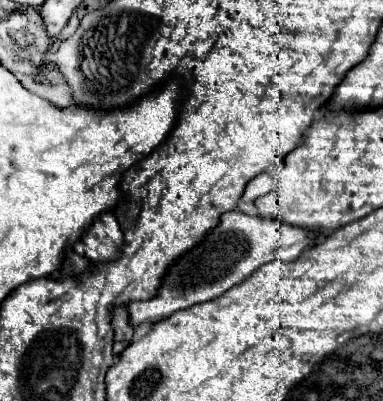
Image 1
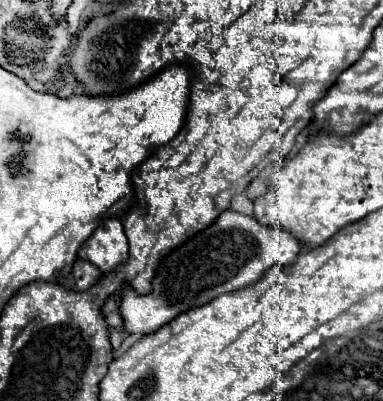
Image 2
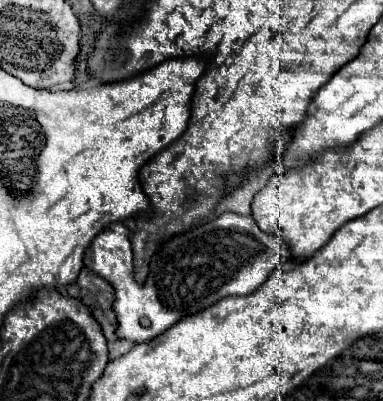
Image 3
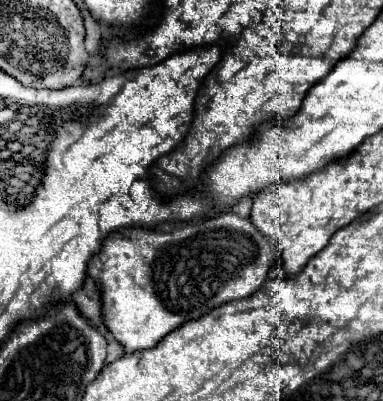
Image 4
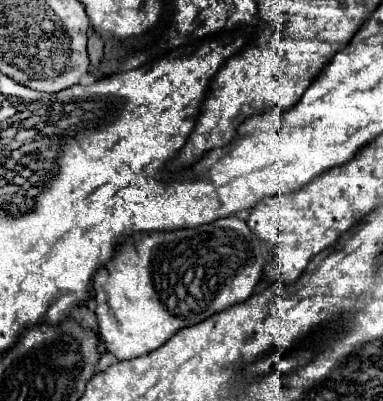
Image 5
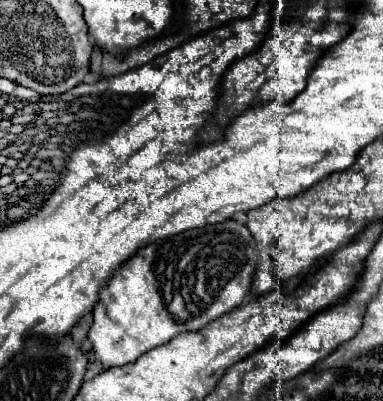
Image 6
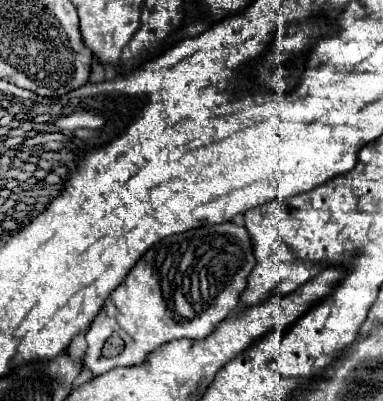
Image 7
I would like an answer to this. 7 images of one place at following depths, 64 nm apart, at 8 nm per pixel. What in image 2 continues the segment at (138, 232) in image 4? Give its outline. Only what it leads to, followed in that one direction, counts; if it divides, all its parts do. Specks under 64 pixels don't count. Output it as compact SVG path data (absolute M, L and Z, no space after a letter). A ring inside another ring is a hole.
M224 210L216 222L174 248L156 268L152 292L138 294L130 284L120 292L120 314L128 334L148 336L182 312L212 302L220 294L242 290L258 282L274 264L290 264L300 254L300 242L282 228L260 226L254 216ZM118 218L104 220L96 232L84 242L78 256L90 260L102 274L114 272L128 260L128 242Z

